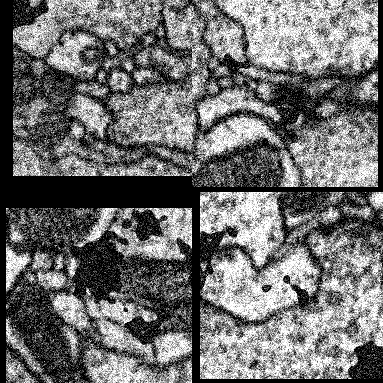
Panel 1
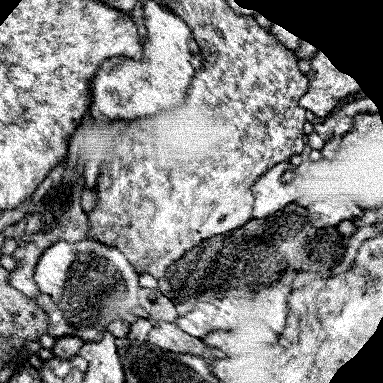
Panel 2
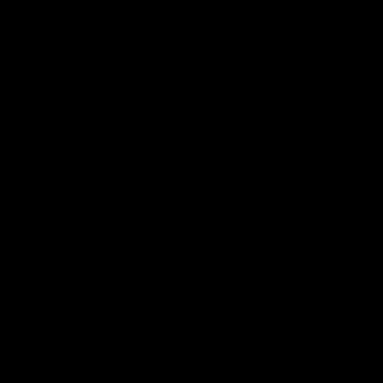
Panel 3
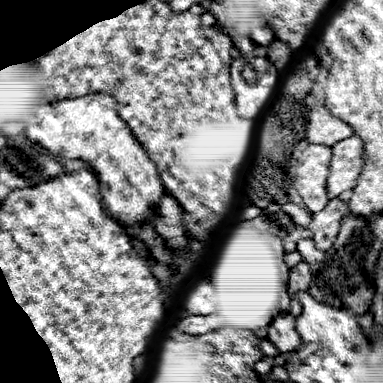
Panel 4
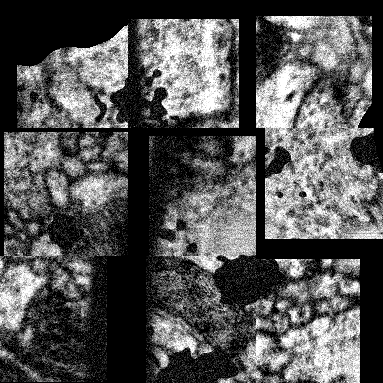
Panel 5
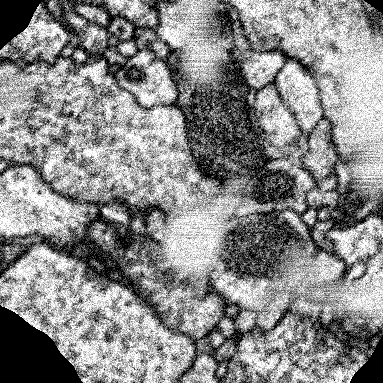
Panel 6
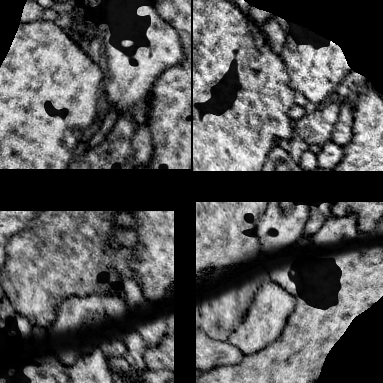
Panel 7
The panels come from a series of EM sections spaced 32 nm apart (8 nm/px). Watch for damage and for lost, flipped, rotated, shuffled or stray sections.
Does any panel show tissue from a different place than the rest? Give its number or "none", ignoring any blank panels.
none

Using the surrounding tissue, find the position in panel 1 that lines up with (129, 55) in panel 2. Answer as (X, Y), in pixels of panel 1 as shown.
(253, 260)

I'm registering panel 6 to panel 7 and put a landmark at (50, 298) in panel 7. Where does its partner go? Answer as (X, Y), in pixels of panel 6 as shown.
(209, 293)

